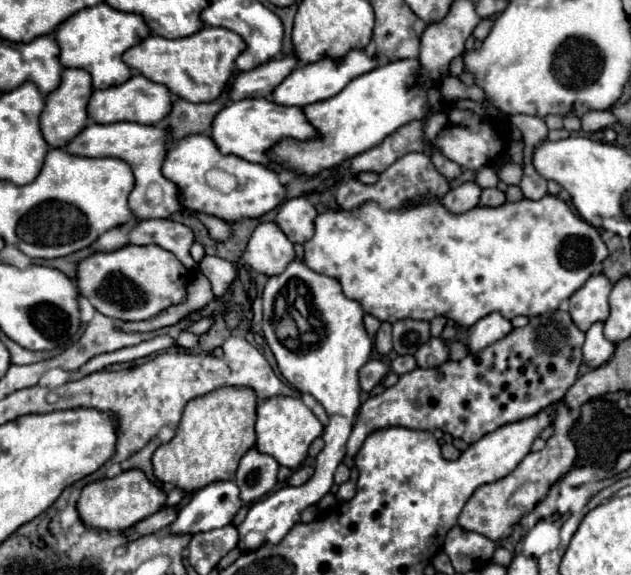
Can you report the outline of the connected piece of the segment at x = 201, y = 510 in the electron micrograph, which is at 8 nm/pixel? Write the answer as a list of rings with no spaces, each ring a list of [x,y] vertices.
[[[219,480],[195,492],[193,498],[179,510],[179,516],[169,530],[173,534],[197,534],[203,530],[223,528],[233,522],[241,506],[243,500],[237,484],[233,480]]]

